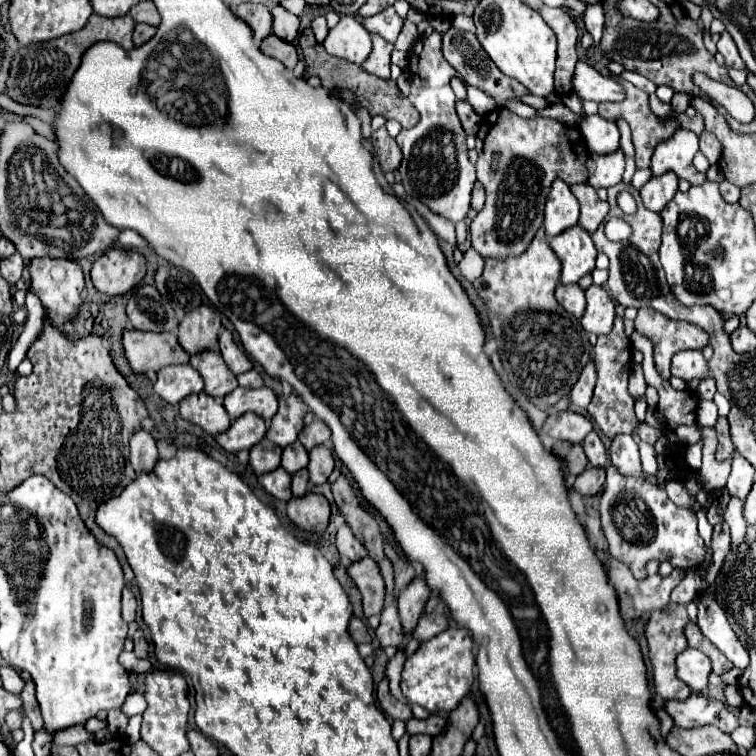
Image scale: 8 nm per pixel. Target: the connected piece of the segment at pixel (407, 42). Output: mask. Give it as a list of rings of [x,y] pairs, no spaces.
[[[405,21],[403,23],[403,29],[401,29],[401,35],[397,39],[397,49],[401,51],[409,51],[409,47],[419,39],[419,33],[417,33],[417,25],[411,23],[411,21]]]

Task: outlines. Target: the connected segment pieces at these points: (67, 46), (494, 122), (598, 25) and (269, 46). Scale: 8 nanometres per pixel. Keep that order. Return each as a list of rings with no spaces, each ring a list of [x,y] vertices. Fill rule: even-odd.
[[[91,15],[89,23],[71,35],[63,35],[59,39],[51,39],[51,41],[43,41],[37,45],[25,45],[19,47],[13,61],[11,61],[11,69],[9,69],[9,79],[7,79],[7,87],[5,93],[21,103],[21,105],[33,105],[33,107],[43,107],[43,109],[57,109],[79,63],[83,53],[99,43],[99,41],[113,41],[117,45],[121,45],[123,49],[131,51],[133,49],[133,41],[131,41],[131,33],[133,33],[135,21],[131,19],[131,15],[123,15],[123,17],[115,17],[115,19],[107,19],[101,15]]]
[[[495,109],[485,115],[483,121],[489,129],[483,139],[477,139],[477,181],[485,187],[487,201],[471,221],[469,237],[471,247],[483,257],[503,259],[509,255],[521,255],[535,237],[543,223],[545,197],[557,177],[567,185],[587,181],[587,145],[577,127],[563,125],[549,117],[523,119],[509,109]],[[575,147],[579,147],[579,167]],[[495,151],[501,155],[497,173],[491,171],[491,155]]]
[[[601,3],[588,4],[587,9],[583,14],[583,21],[585,29],[591,34],[594,43],[587,49],[587,57],[591,59],[594,54],[594,47],[600,43],[603,33],[603,23],[605,23],[605,16]]]
[[[275,35],[265,37],[265,39],[261,41],[261,47],[259,47],[259,49],[261,49],[265,55],[269,55],[269,57],[279,59],[289,71],[291,71],[291,69],[297,65],[297,61],[299,61],[295,45],[291,45],[291,43],[287,43],[287,41],[281,41],[281,39],[275,37]]]

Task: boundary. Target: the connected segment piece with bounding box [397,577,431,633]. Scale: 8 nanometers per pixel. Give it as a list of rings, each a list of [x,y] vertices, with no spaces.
[[[417,577],[413,579],[401,593],[399,593],[399,601],[397,601],[397,607],[399,607],[399,615],[401,615],[401,621],[403,621],[403,631],[407,633],[409,629],[415,629],[417,621],[419,621],[419,615],[429,599],[429,585],[425,581],[425,577]]]

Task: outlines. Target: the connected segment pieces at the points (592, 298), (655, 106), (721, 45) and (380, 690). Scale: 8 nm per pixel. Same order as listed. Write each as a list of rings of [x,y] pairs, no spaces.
[[[591,285],[585,291],[587,297],[587,309],[585,315],[581,317],[581,325],[587,333],[595,333],[595,335],[607,335],[613,327],[613,319],[615,319],[615,303],[609,297],[605,287],[599,285]]]
[[[651,95],[649,99],[651,99],[651,111],[653,111],[655,115],[661,115],[661,117],[665,117],[665,115],[673,113],[671,105],[669,105],[669,103],[663,103],[663,101],[659,101],[659,97],[657,97],[657,95]]]
[[[727,31],[721,33],[721,39],[719,39],[719,43],[717,43],[717,49],[719,49],[719,53],[723,55],[727,67],[733,67],[733,69],[745,69],[743,59],[739,57],[737,45],[735,45],[733,37],[731,37]]]
[[[385,677],[379,687],[377,687],[377,699],[379,699],[379,705],[381,709],[391,717],[391,719],[401,719],[401,721],[409,721],[413,715],[411,715],[411,707],[407,703],[401,703],[397,701],[391,691],[389,691],[389,679]]]

